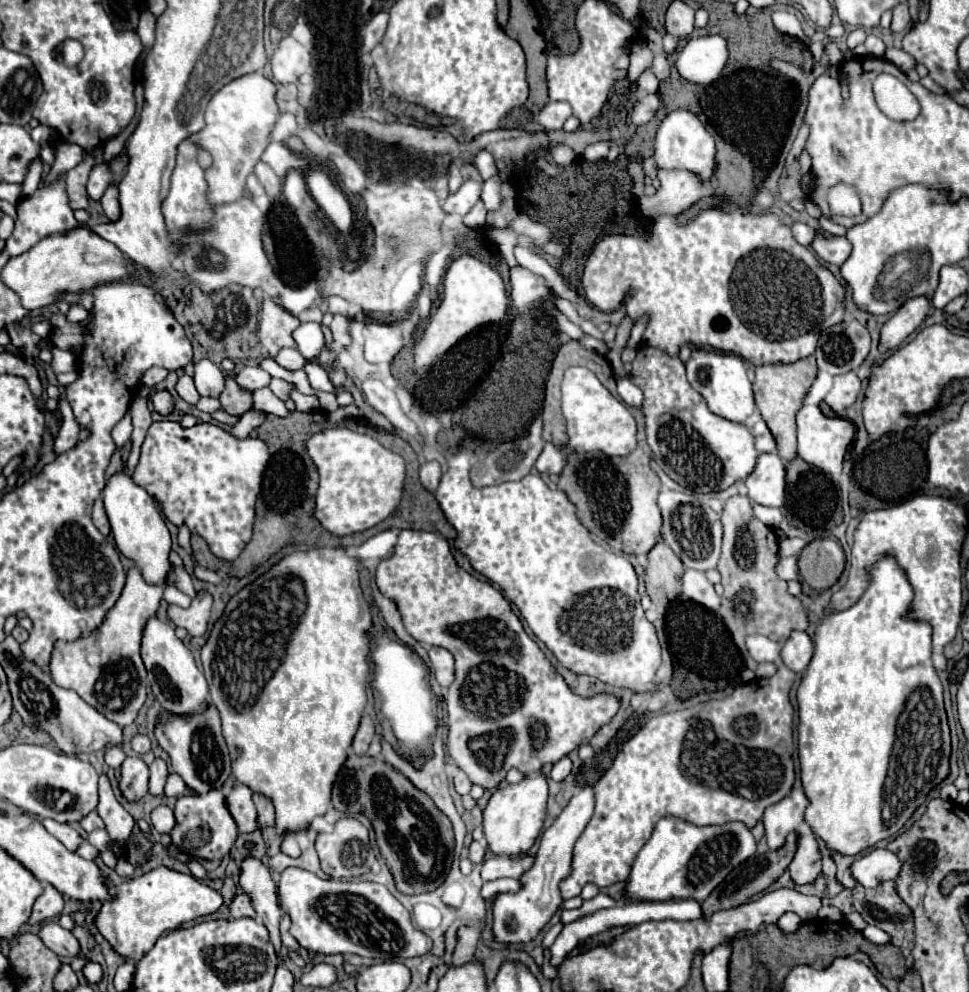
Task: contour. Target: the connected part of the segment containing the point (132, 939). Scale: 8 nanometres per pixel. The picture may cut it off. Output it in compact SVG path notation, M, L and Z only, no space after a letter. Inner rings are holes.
M164 866L122 884L108 882L108 894L110 898L102 902L102 908L94 918L94 926L108 940L114 952L132 962L146 956L160 934L194 918L212 914L222 904L222 896L208 884Z

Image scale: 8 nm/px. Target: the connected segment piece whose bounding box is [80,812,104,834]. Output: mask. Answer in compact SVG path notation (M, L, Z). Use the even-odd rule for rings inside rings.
M90 812L84 820L80 820L80 826L90 834L90 832L96 830L96 828L104 828L104 822L100 820L100 816L98 816L96 812Z

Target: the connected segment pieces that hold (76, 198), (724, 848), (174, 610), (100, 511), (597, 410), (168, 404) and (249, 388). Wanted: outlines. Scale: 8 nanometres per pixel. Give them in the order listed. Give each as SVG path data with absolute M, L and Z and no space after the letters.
M102 148L88 152L86 154L86 160L80 162L76 168L72 168L66 174L66 192L68 192L68 198L70 198L70 206L74 210L88 206L86 180L88 180L88 174L90 174L92 166L94 164L100 164L100 162L102 162Z
M662 818L652 838L638 852L624 894L632 900L696 900L704 902L734 866L756 854L752 832L740 822L694 826L678 818Z
M200 590L188 608L170 604L168 618L174 626L184 628L190 636L202 636L208 628L210 610L212 610L212 596L204 590Z
M98 498L98 500L94 502L92 522L94 522L94 526L96 526L104 536L110 534L110 522L108 522L108 516L106 516L106 510L104 510L104 502L102 502L102 498Z
M570 366L562 382L562 414L566 418L566 442L554 446L546 442L542 454L536 460L536 470L540 474L560 474L568 456L582 452L604 452L606 456L628 456L636 450L636 420L630 410L616 400L596 378L596 374L584 366Z
M158 392L154 396L154 408L160 412L160 414L168 414L174 406L174 398L168 394L168 392Z
M244 366L236 376L234 376L236 384L246 390L246 392L254 392L258 388L264 388L270 384L270 374L264 372L260 366Z

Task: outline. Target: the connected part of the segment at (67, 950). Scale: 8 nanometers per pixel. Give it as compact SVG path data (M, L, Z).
M56 922L44 924L40 928L40 934L38 936L60 958L84 958L82 948L80 948L80 942L76 940L76 936L70 930L58 926Z

